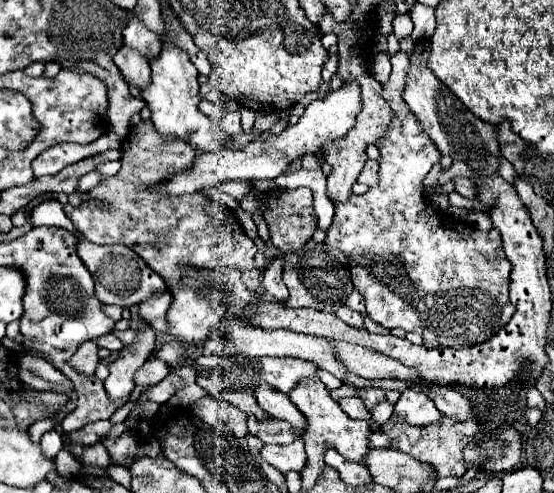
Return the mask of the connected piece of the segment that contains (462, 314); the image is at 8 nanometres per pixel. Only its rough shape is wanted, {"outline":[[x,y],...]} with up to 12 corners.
{"outline":[[401,97],[379,183],[335,205],[371,321],[441,347],[483,343],[515,313],[495,229],[437,213],[441,155]]}

